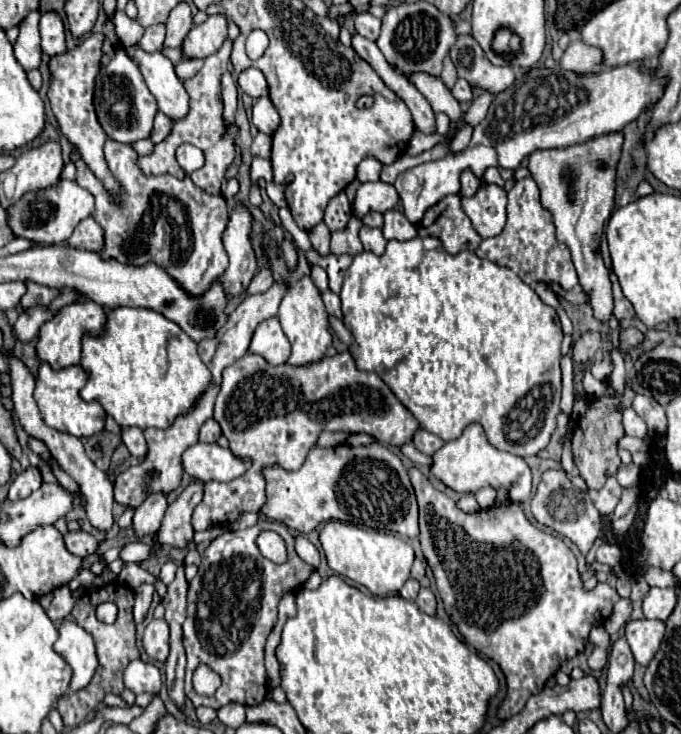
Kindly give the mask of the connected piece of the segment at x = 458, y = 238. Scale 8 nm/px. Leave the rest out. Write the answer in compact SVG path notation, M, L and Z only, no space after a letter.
M450 194L436 206L430 206L416 224L416 230L422 238L438 238L448 254L460 254L464 250L474 252L482 242L470 218L464 214L458 194Z

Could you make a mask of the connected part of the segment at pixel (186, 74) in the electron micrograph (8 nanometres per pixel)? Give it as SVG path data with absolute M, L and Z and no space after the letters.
M186 58L186 60L178 62L174 66L174 70L176 70L176 76L180 80L188 80L188 78L192 78L202 68L202 64L204 64L204 60L200 60L200 58Z

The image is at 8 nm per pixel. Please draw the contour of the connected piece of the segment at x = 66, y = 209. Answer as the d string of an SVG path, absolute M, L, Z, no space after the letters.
M60 180L56 186L40 190L36 194L26 194L22 200L18 200L14 206L6 210L8 224L14 232L14 236L30 238L36 244L64 244L76 224L88 216L94 216L96 206L92 194L78 186L74 180Z

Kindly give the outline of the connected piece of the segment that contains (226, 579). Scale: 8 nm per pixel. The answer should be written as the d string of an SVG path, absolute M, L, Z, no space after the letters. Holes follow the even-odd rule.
M260 520L252 528L230 530L212 540L202 554L196 578L190 582L188 618L184 622L184 650L188 658L186 698L194 706L210 706L218 710L228 702L254 706L266 698L264 644L278 620L278 604L284 594L296 594L310 574L312 566L296 556L294 534L290 534L282 522ZM266 530L278 532L286 540L286 564L274 564L260 554L256 538ZM200 664L210 666L222 678L214 696L202 696L192 686L192 674Z

